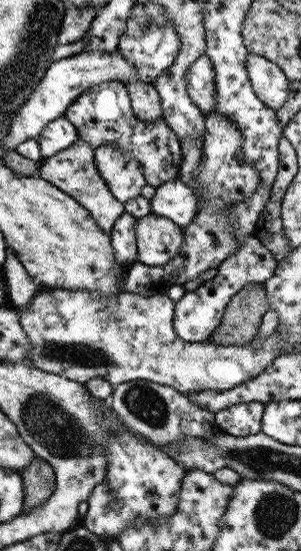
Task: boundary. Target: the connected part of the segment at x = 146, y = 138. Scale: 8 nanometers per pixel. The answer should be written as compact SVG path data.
M112 80L90 86L72 102L64 118L76 127L79 138L91 145L93 150L102 145L112 145L122 149L127 156L132 157L132 161L138 161L148 185L160 187L178 176L183 156L180 139L164 121L164 117L156 121L140 121L136 118L125 82Z

